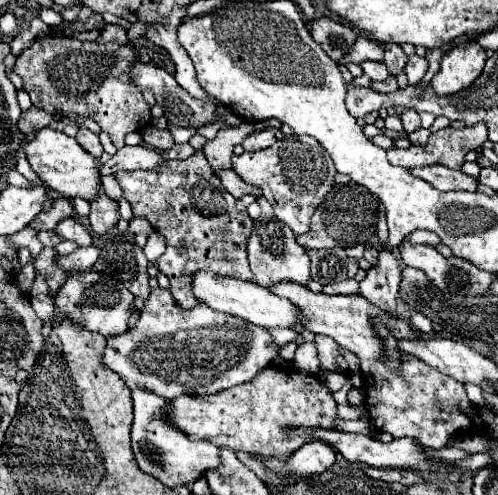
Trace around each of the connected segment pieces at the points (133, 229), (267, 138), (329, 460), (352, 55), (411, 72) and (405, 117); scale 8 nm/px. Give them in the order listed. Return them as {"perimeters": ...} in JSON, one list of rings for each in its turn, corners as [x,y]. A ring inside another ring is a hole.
{"perimeters":[[[[131,218],[131,220],[129,220],[129,232],[131,232],[131,234],[137,234],[137,232],[151,234],[151,232],[153,232],[153,226],[151,226],[145,218]]],[[[267,128],[267,130],[255,130],[255,134],[247,136],[243,140],[243,148],[247,152],[255,152],[255,150],[263,150],[263,148],[269,148],[273,146],[275,142],[279,142],[283,138],[283,132],[277,130],[277,128]]],[[[317,440],[317,442],[303,444],[289,458],[285,472],[295,474],[295,476],[311,476],[311,474],[325,472],[333,462],[335,462],[335,450],[329,444]]],[[[357,38],[357,42],[353,44],[351,52],[345,54],[339,64],[361,64],[367,60],[375,60],[375,62],[383,62],[383,44],[375,42],[375,40],[367,40],[367,38]]],[[[413,54],[409,60],[407,60],[407,66],[405,66],[405,72],[407,72],[407,80],[411,86],[415,86],[427,72],[429,68],[429,62],[417,54]]],[[[407,110],[401,114],[401,122],[403,122],[403,128],[405,132],[415,132],[421,128],[421,120],[419,120],[419,114],[415,110]]]]}

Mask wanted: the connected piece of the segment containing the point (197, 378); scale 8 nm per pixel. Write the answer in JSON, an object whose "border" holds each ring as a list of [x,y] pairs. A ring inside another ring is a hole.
{"border":[[[157,288],[145,302],[137,324],[121,336],[107,338],[103,362],[115,370],[129,388],[147,386],[147,390],[175,400],[183,394],[217,394],[219,390],[247,382],[269,366],[279,350],[265,328],[211,310],[207,304],[183,310],[175,304],[169,290]]]}

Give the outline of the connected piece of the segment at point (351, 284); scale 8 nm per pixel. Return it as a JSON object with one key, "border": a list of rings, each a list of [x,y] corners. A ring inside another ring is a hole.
{"border":[[[347,278],[339,284],[329,284],[323,288],[325,294],[359,294],[357,290],[359,290],[359,282],[353,278]]]}

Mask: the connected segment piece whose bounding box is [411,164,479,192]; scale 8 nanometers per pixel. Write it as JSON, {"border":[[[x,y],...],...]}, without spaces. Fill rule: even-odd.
{"border":[[[441,164],[437,166],[425,166],[425,168],[413,168],[411,174],[427,180],[437,190],[467,190],[475,192],[479,182],[477,178],[461,172],[461,170],[449,170]]]}

